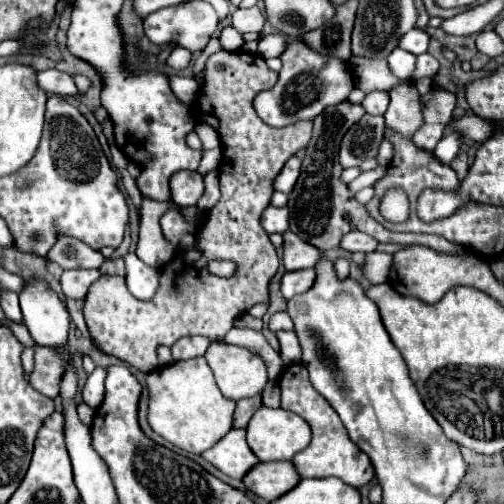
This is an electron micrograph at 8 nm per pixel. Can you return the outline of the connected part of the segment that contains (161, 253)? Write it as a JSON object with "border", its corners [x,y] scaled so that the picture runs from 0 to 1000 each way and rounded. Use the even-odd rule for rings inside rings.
{"border":[[[286,393],[282,397],[282,429],[278,429],[278,476],[274,476],[274,512],[294,524],[294,528],[310,528],[321,532],[325,524],[333,524],[349,496],[337,492],[337,480],[325,476],[321,452],[317,452],[317,429],[337,417],[349,413],[357,419],[357,411],[341,399],[306,401]]]}

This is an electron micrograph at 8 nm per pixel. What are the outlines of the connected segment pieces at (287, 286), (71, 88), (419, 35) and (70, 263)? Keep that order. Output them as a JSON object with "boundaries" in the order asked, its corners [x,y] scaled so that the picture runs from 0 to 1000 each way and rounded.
{"boundaries":[[[[607,532],[607,536],[587,536],[587,540],[567,540],[560,548],[560,583],[567,595],[611,579],[623,563],[623,532]]],[[[87,139],[75,143],[75,167],[95,183],[95,187],[115,187],[115,190],[151,190],[151,171],[143,151],[119,143],[119,139]]],[[[813,60],[806,63],[806,71],[798,71],[798,79],[790,83],[790,95],[829,111],[829,107],[841,107],[845,95],[849,95],[849,83],[853,83],[853,71],[837,60]]],[[[115,464],[107,492],[95,500],[95,516],[115,520],[127,536],[139,536],[139,532],[198,532],[210,512],[175,484],[163,484],[163,476]]]]}

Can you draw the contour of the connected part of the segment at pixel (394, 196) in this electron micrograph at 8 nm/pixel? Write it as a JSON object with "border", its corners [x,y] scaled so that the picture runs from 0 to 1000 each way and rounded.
{"border":[[[774,373],[754,397],[754,425],[774,440],[802,440],[810,437],[810,389],[798,373]]]}

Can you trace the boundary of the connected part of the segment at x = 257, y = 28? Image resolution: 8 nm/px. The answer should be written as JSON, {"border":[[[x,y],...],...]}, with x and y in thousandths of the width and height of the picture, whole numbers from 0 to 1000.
{"border":[[[512,12],[492,16],[492,20],[472,16],[460,28],[460,52],[480,67],[488,67],[488,63],[520,63],[524,44],[528,44],[528,36],[524,36],[524,28],[520,28],[520,20]]]}

